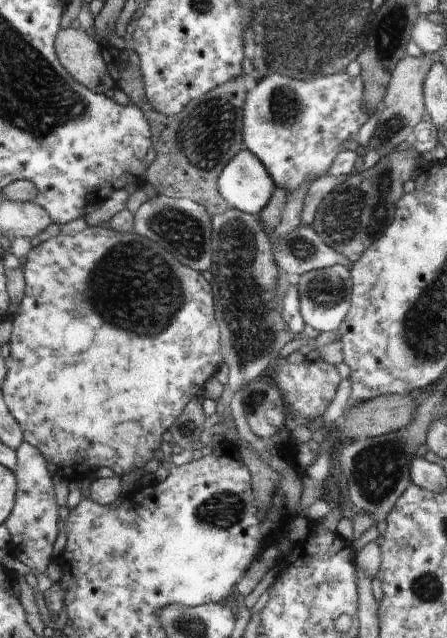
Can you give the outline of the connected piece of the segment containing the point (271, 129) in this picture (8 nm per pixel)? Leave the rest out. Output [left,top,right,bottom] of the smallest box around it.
[242,70,367,194]

